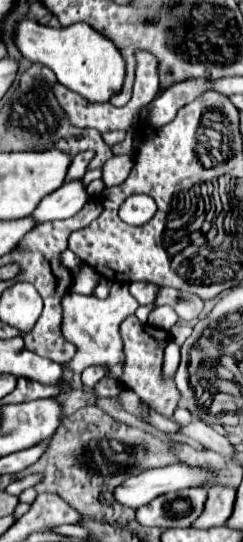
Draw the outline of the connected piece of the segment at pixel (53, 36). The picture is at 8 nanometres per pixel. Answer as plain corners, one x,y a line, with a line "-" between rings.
24,19
18,23
16,29
16,47
26,59
48,65
64,87
80,93
90,103
108,103
114,95
122,91
126,77
124,57
110,39
92,29
88,23
74,23
54,29

